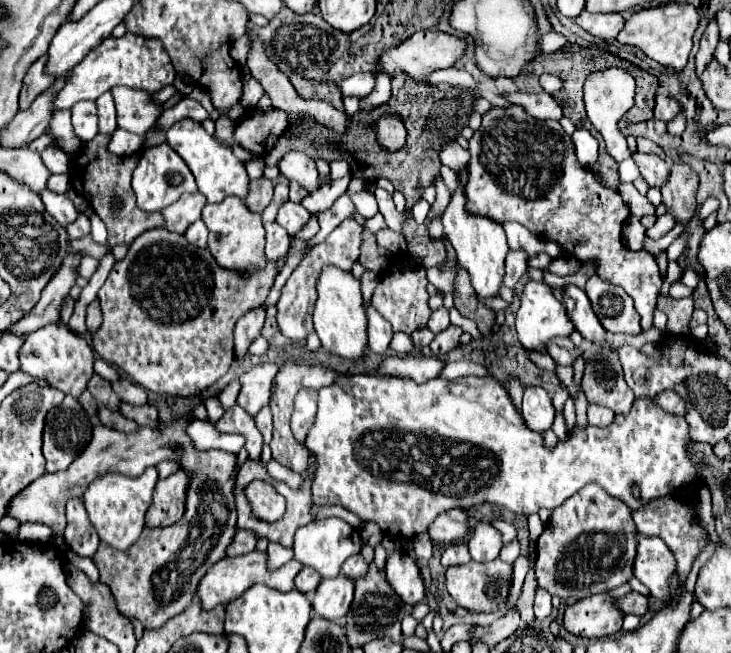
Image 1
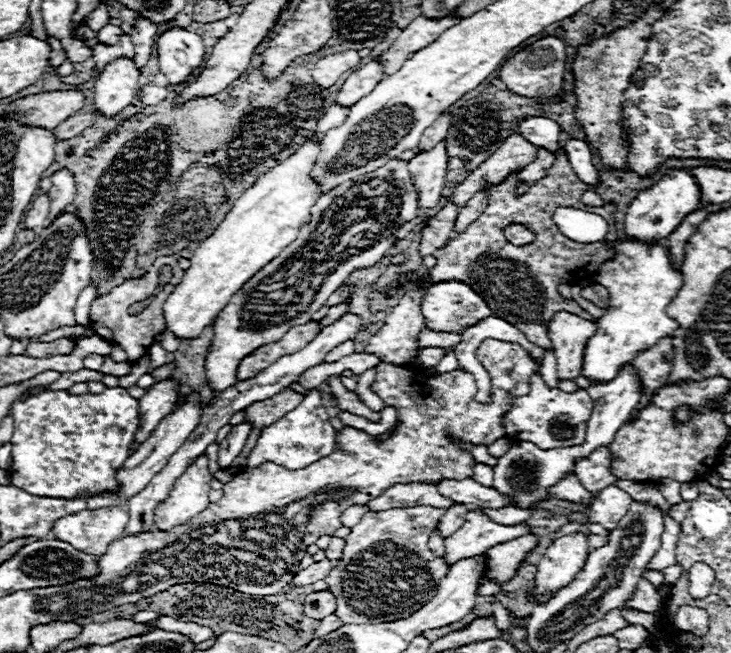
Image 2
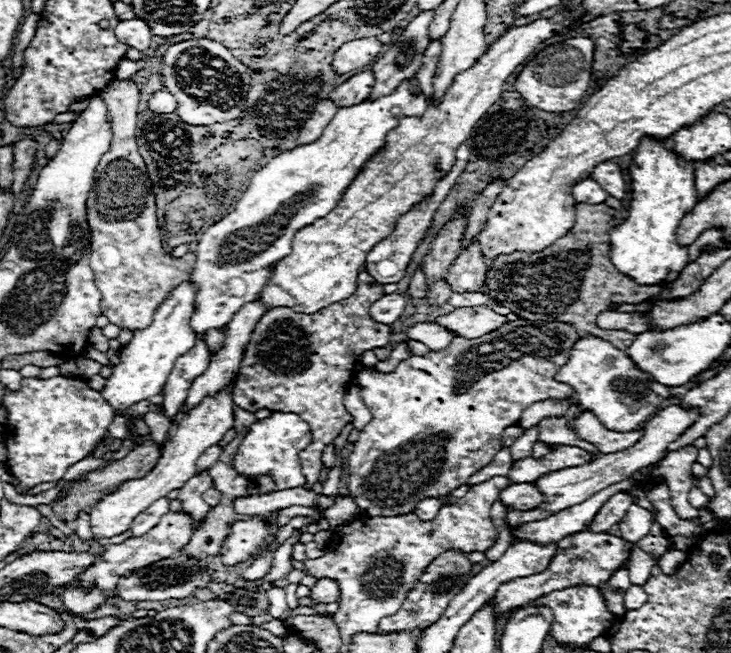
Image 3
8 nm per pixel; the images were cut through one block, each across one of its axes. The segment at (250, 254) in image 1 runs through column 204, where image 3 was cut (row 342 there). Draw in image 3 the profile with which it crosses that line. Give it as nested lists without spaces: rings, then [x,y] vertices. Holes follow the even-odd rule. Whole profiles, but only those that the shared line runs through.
[[[220,326],[220,328],[212,328],[208,330],[202,338],[206,340],[208,344],[208,350],[210,350],[210,358],[224,346],[224,334],[226,334],[226,326]]]

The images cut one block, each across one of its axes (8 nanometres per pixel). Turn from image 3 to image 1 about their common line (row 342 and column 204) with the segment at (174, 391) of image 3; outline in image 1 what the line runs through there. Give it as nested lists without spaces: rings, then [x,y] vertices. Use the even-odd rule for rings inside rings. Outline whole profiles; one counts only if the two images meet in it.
[[[182,194],[172,206],[168,206],[162,214],[166,218],[166,228],[176,234],[184,234],[184,230],[200,218],[200,212],[206,204],[204,194]]]

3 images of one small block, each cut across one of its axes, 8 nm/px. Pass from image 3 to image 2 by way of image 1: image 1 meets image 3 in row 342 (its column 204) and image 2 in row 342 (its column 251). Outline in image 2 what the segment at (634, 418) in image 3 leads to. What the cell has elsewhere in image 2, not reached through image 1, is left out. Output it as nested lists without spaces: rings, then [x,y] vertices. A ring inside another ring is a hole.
[[[558,312],[548,326],[554,342],[554,356],[558,362],[560,380],[576,380],[584,366],[586,342],[596,334],[596,324],[570,312]]]

